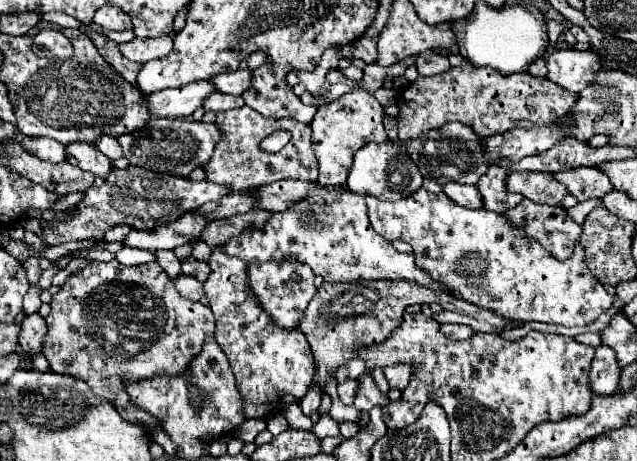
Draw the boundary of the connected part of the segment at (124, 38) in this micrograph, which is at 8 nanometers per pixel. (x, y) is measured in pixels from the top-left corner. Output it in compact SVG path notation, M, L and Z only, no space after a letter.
M93 21L89 23L89 27L94 31L98 31L99 33L102 33L103 35L106 35L108 39L116 42L117 44L129 42L135 38L135 34L133 30L122 31L122 32L110 31L100 27L99 25L96 25L96 23L94 23Z

